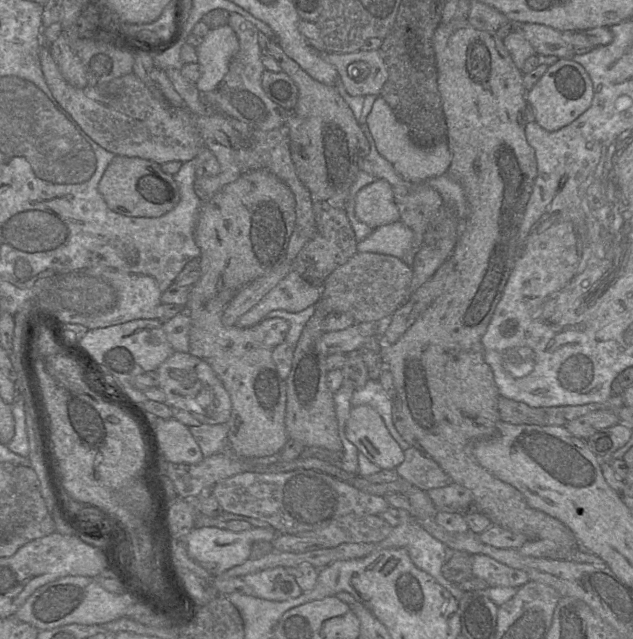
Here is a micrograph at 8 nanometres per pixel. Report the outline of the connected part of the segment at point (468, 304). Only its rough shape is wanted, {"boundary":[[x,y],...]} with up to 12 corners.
{"boundary":[[467,19],[433,45],[468,215],[443,293],[383,343],[393,422],[528,540],[562,522],[484,469],[482,337],[537,176],[527,90]]}

